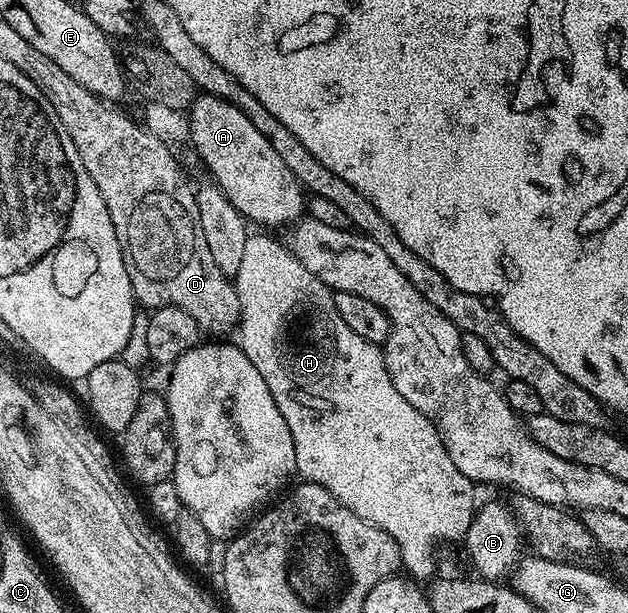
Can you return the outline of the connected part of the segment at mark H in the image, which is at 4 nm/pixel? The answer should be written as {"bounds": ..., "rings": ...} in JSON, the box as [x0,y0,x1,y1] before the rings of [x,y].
{"bounds":[235,232,478,579],"rings":[[[269,232],[257,233],[261,234],[247,234],[244,257],[235,277],[241,305],[239,345],[247,360],[259,368],[259,376],[271,388],[275,405],[287,420],[287,428],[291,428],[297,474],[304,481],[327,488],[355,516],[385,530],[397,541],[401,565],[414,579],[432,579],[438,573],[433,555],[437,542],[464,539],[467,528],[471,528],[478,505],[475,484],[455,468],[431,420],[399,396],[385,367],[382,347],[363,340],[339,316],[334,291],[315,272],[307,272],[284,241],[276,242]]]}

